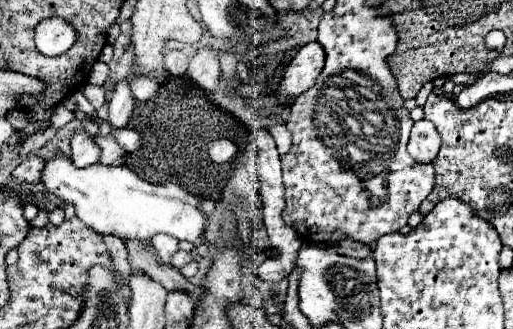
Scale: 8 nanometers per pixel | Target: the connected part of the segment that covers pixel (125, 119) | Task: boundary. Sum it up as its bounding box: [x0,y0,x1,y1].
[107,80,135,128]

